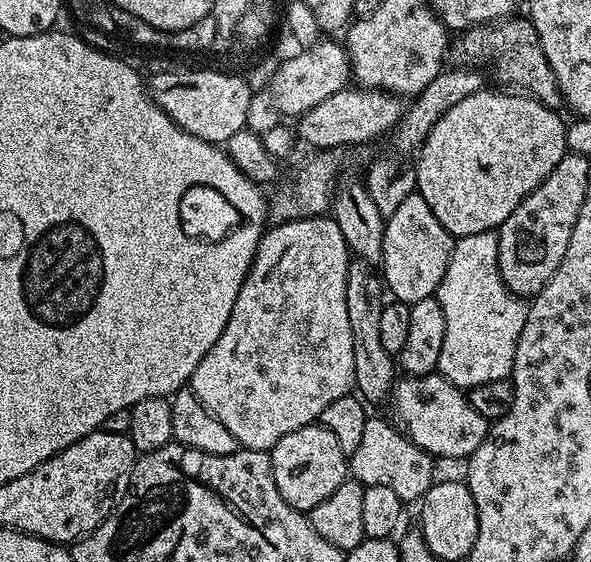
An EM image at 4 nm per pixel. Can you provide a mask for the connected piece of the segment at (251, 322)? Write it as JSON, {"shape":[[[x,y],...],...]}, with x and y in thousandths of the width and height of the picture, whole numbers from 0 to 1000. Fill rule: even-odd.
{"shape":[[[553,381],[545,384],[525,384],[514,391],[482,391],[453,404],[438,427],[431,447],[431,457],[425,468],[421,488],[408,509],[408,523],[401,523],[401,537],[394,537],[394,559],[387,559],[387,573],[381,573],[381,587],[374,587],[374,601],[360,609],[360,623],[340,637],[333,658],[327,658],[320,689],[333,701],[333,708],[347,721],[352,733],[401,779],[406,799],[420,797],[430,804],[457,806],[459,799],[482,779],[482,772],[496,772],[496,765],[509,765],[523,754],[538,749],[540,740],[565,715],[569,708],[589,703],[601,681],[597,665],[597,594],[591,589],[591,552],[584,544],[584,495],[587,493],[587,473],[591,450],[584,416],[577,416],[577,402]]]}

